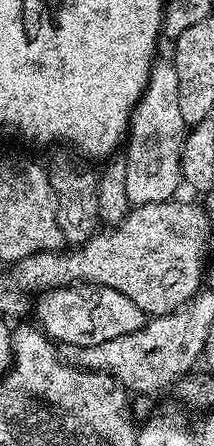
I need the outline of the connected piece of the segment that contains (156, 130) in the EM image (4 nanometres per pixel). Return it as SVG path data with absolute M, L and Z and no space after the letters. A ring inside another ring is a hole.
M157 59L148 75L148 84L140 101L132 111L132 120L128 123L126 147L122 159L126 164L126 198L130 198L133 206L138 204L157 204L163 200L171 200L182 188L182 173L180 170L180 154L184 150L186 125L182 122L182 113L178 106L178 70L171 59Z

